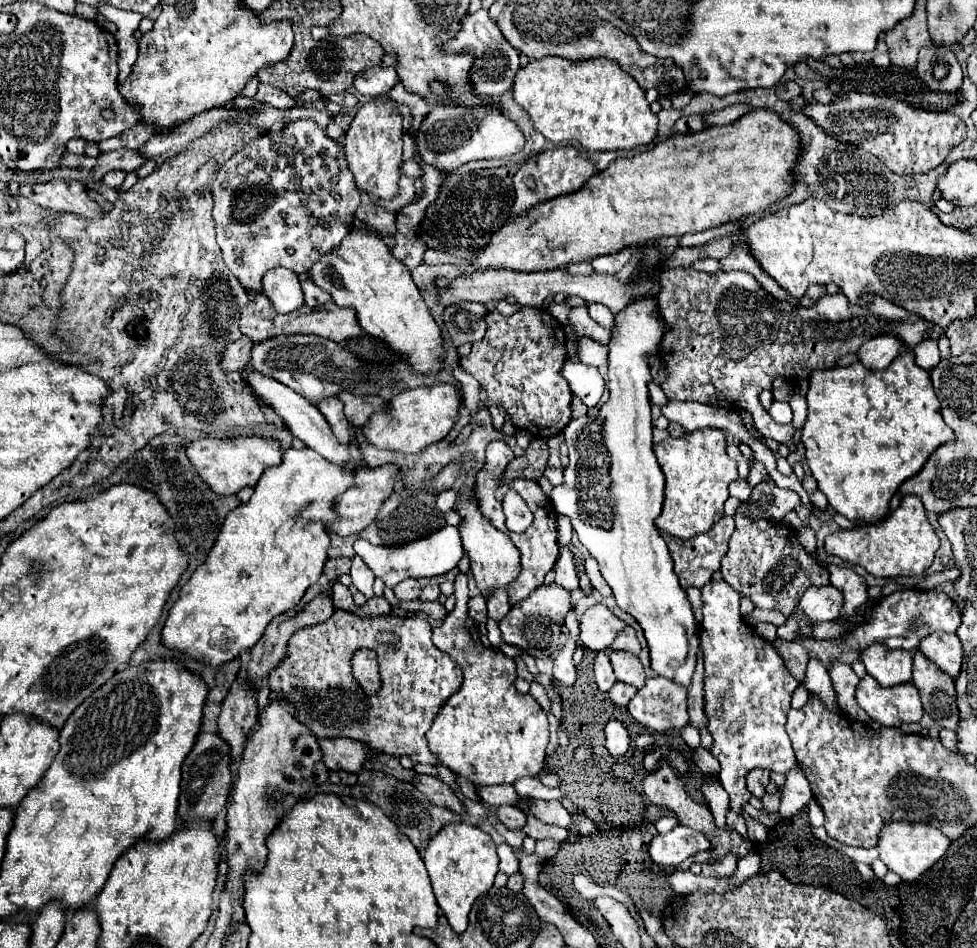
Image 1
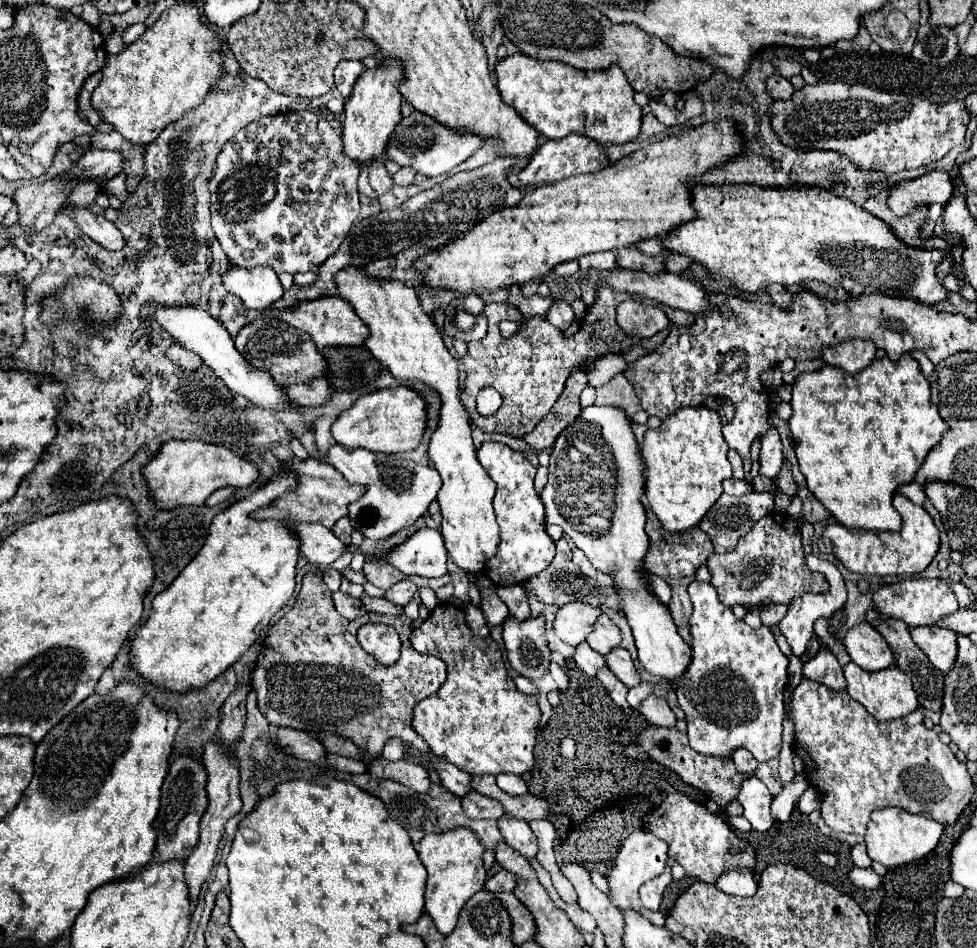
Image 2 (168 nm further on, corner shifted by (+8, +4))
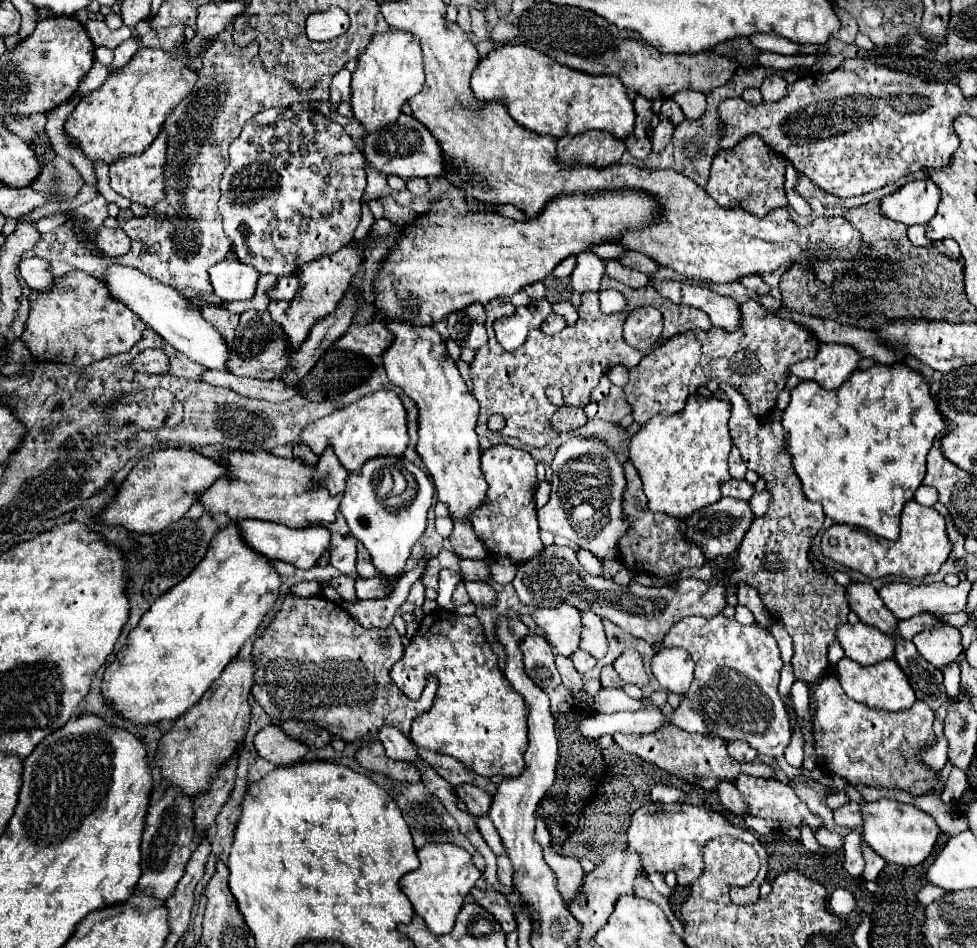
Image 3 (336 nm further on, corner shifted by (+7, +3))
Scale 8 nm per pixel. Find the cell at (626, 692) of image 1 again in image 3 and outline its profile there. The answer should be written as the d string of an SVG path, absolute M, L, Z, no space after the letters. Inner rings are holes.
M612 665L602 667L600 683L602 683L602 687L622 687L622 681L620 681L620 677L618 677L618 673L614 671Z

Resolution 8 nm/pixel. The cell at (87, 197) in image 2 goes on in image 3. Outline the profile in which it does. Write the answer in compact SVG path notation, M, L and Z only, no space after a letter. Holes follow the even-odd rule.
M46 215L46 217L42 217L40 221L36 221L34 227L36 227L40 233L44 233L44 231L50 231L50 229L62 225L64 219L66 219L66 215Z

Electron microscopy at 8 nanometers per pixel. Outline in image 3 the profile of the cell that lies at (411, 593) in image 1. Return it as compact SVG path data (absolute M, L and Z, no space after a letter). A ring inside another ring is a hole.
M358 545L358 559L356 559L356 571L360 577L376 577L378 571L372 567L370 553L364 549L364 545Z

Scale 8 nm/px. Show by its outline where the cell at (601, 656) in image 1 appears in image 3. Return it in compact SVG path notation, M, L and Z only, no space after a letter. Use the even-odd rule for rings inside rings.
M578 649L578 651L572 655L572 663L574 663L574 667L576 667L578 673L586 673L586 671L590 671L590 669L596 665L596 659L594 659L590 653Z

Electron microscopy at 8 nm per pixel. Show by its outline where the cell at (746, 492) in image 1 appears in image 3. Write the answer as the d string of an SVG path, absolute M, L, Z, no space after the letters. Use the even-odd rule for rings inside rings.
M730 479L728 483L724 483L724 485L720 487L720 491L722 491L724 497L734 497L734 499L748 501L748 499L754 495L754 485L750 485L746 479L742 479L742 481Z

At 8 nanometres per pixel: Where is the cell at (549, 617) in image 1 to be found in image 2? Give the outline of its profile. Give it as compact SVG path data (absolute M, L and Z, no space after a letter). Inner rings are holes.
M509 614L503 622L503 642L509 652L511 666L521 676L525 676L529 680L539 680L547 672L547 666L551 662L551 650L549 650L547 638L545 638L545 616L543 614L539 614L539 616L531 614L527 620L515 620L515 616Z

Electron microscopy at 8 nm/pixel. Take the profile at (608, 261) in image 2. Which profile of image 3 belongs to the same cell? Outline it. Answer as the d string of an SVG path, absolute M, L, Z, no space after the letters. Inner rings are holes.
M582 251L576 255L576 269L570 275L570 289L580 295L588 291L598 291L602 277L604 277L604 261L590 251Z

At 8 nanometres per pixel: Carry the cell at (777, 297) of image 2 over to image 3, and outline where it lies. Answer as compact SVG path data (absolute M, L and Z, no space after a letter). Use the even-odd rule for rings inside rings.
M758 275L742 277L740 283L742 283L748 291L752 291L752 293L756 293L756 295L768 295L768 291L770 291L770 287L768 287L768 285L758 277Z

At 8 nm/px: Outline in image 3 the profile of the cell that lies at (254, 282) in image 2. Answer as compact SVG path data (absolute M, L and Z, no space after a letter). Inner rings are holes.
M230 259L212 265L212 269L208 269L208 275L214 293L222 301L252 299L260 277L260 273L252 269L252 265L244 265L240 261L230 261Z

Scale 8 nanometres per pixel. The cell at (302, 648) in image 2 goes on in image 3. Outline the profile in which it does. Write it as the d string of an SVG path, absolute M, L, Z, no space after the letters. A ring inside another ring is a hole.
M286 595L284 597L284 601L282 601L282 607L280 607L280 611L276 613L276 617L268 623L268 627L264 629L264 633L254 641L254 651L252 651L254 655L260 655L260 667L258 667L258 671L256 671L256 679L254 679L254 687L252 687L252 695L254 695L254 699L260 703L260 707L270 715L270 719L276 723L276 721L280 721L280 719L302 719L302 721L314 721L316 725L320 725L320 727L324 727L326 731L330 731L332 735L340 735L344 741L354 741L354 739L360 739L360 737L370 737L370 739L374 739L376 735L378 735L378 729L382 727L382 725L392 725L392 727L396 727L398 731L402 731L404 735L408 735L410 733L410 725L412 725L412 721L420 715L420 713L426 713L430 707L432 707L432 701L434 701L434 695L436 695L436 681L430 677L428 679L428 685L426 685L426 689L424 689L424 693L422 693L422 697L420 699L416 699L416 701L412 701L412 699L408 699L398 687L396 687L396 683L390 679L390 665L394 665L400 657L402 657L402 653L404 653L404 647L402 647L402 641L400 641L400 637L398 637L398 633L396 633L396 629L394 627L388 627L388 629L364 629L356 619L352 619L342 607L338 607L336 603L332 603L332 601L328 601L328 599L324 599L324 597L320 597L320 595L314 595L314 597L296 597L296 595Z

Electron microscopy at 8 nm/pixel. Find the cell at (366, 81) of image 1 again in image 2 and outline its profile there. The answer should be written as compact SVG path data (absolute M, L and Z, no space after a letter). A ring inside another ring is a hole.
M345 60L339 64L339 68L335 68L335 86L345 98L349 98L361 72L365 72L365 66L357 60Z

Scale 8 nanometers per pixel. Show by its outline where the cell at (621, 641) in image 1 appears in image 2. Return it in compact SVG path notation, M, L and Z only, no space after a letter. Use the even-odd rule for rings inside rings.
M601 614L597 624L595 624L595 630L587 638L587 644L595 652L605 656L609 650L613 650L615 646L621 644L621 630L619 630L619 626L609 616Z

